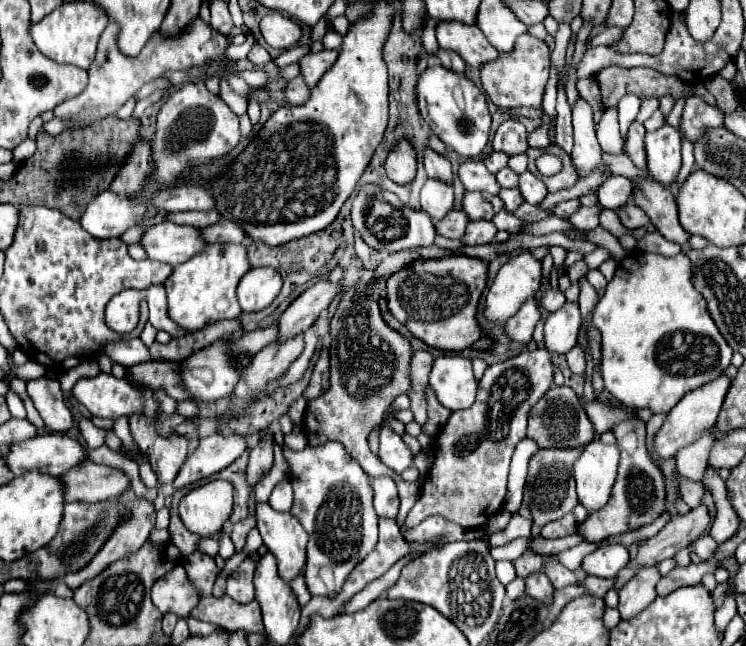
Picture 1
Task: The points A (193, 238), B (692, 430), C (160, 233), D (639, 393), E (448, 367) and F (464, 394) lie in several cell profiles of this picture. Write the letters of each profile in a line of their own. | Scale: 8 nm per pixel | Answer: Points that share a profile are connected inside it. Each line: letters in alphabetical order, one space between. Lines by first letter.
A C
B
D
E F

